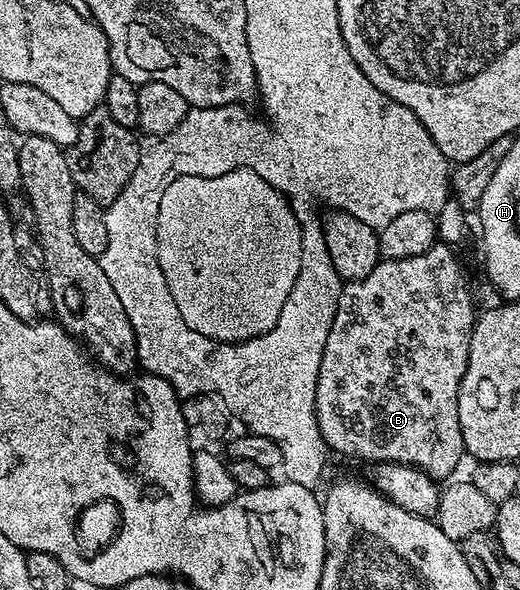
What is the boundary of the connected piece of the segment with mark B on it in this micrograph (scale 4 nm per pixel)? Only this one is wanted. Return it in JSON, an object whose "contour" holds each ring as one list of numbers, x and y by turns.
{"contour":[[437,242,426,253,418,254,416,257,403,260,379,259,378,265,369,269,364,278,348,280,342,284,336,314,332,318,332,330,328,330,328,342,324,342,324,350,320,358,320,374,316,382,316,422,331,453,339,452,342,456,355,456,358,460,370,460,369,462,379,464,384,462,407,464,428,473,433,480,439,482,455,475,453,472,457,470,462,456,464,457,458,395,464,370,468,370,468,350,476,311,474,312,474,296,470,293,470,280,466,277,466,272,454,252,457,251,451,245]]}

